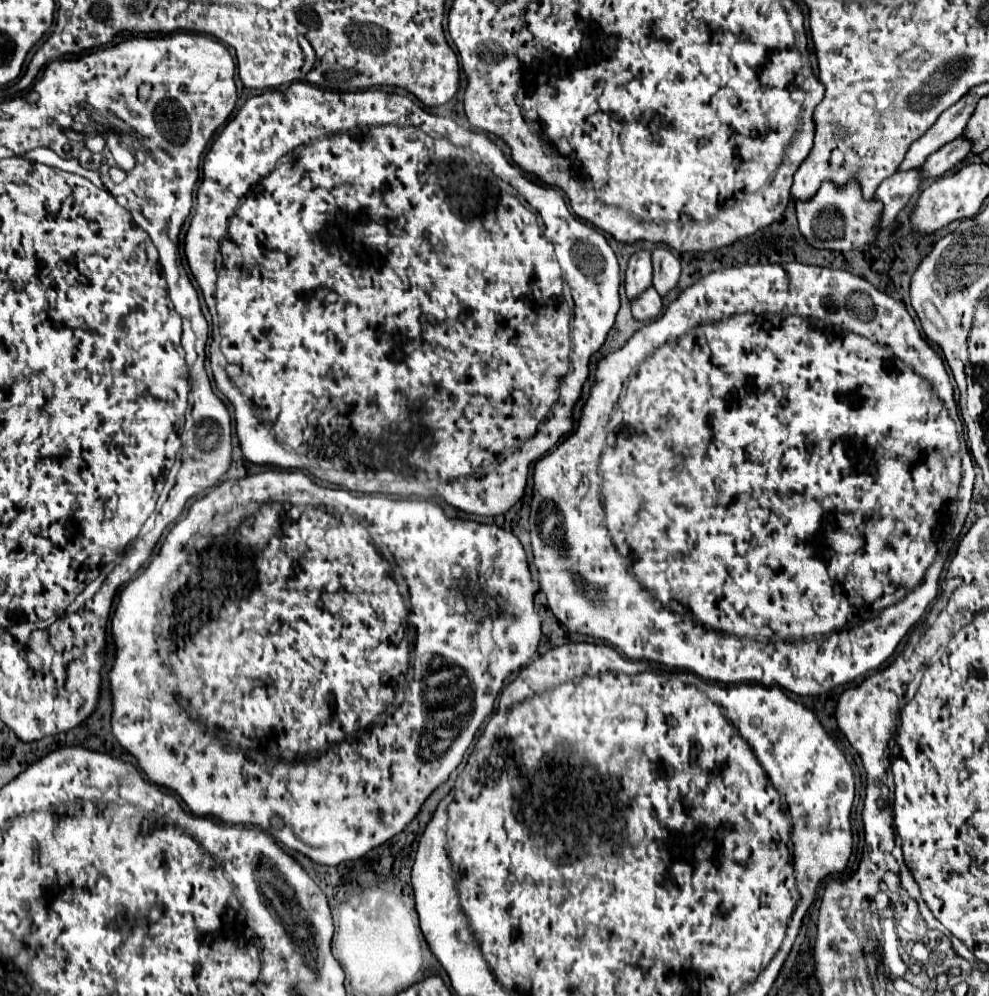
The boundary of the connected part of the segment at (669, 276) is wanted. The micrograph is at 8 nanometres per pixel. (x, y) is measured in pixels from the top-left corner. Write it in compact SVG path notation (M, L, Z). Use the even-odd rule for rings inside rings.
M656 247L652 251L654 265L654 289L660 297L666 297L672 289L676 289L680 279L680 261L666 247Z

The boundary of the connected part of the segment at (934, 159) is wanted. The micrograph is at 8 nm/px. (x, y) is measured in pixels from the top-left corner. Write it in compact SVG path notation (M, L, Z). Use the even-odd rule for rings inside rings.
M964 137L944 145L940 151L936 151L928 157L924 169L920 171L922 179L942 177L946 171L950 171L954 165L958 165L970 153L970 149L972 149L972 145Z

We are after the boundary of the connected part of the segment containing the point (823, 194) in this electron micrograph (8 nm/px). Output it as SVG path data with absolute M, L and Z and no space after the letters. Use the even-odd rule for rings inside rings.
M856 181L846 185L844 189L836 189L836 185L822 185L814 199L806 203L796 203L798 229L814 249L830 249L830 251L852 251L862 245L868 245L878 235L882 205L874 199L864 201L860 187Z

